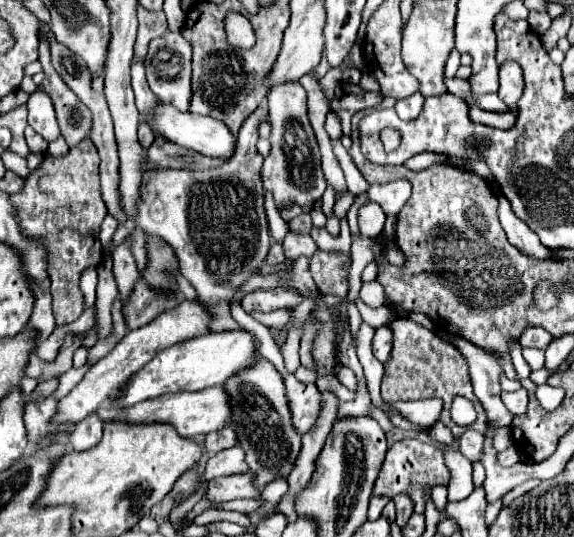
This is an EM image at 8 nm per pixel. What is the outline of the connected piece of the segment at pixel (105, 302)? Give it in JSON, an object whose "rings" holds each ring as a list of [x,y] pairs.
{"rings":[[[106,256],[97,268],[98,284],[96,287],[95,306],[99,309],[99,329],[101,329],[101,339],[105,339],[109,333],[112,333],[111,307],[119,292],[116,281],[113,276],[112,259]]]}

